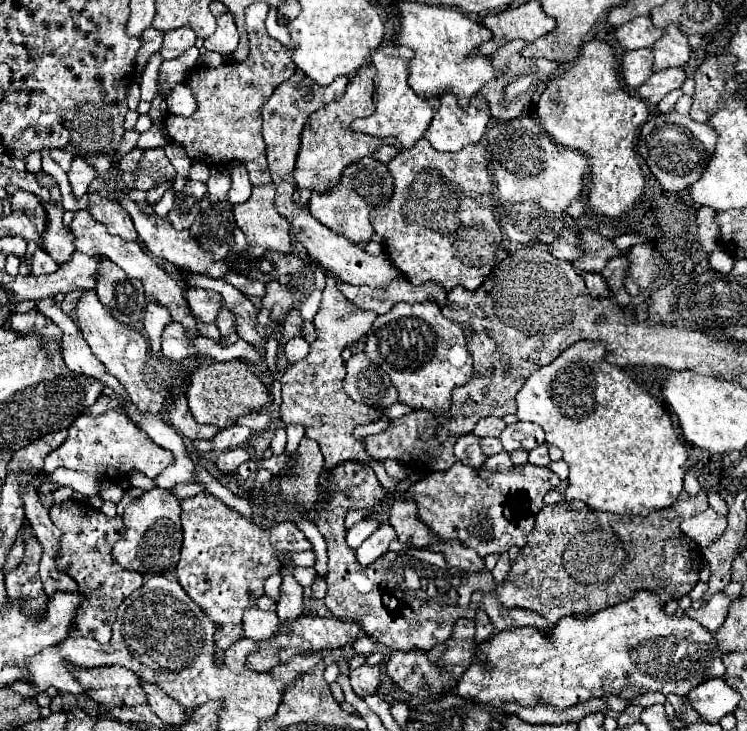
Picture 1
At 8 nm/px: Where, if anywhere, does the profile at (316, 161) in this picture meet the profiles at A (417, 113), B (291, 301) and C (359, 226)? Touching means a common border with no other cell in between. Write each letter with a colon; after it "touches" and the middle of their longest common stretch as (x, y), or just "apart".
A: touches (371, 114)
B: apart
C: touches (340, 177)

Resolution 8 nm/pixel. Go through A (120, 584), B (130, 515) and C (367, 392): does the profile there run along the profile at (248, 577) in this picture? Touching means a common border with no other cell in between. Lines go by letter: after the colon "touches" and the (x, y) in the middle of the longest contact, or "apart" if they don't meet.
A: apart
B: touches (182, 536)
C: apart

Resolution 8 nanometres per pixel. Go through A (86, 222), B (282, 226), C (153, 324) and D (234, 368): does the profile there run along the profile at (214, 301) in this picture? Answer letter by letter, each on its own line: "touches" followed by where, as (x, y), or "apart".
A: touches (189, 306)
B: apart
C: apart
D: apart

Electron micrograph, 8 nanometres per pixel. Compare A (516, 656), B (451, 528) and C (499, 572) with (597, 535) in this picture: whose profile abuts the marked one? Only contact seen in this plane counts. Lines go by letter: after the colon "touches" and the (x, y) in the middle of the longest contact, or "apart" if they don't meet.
A: touches (612, 605)
B: touches (532, 527)
C: touches (504, 579)

